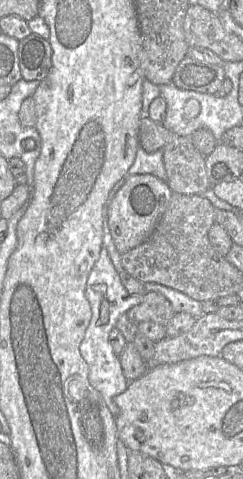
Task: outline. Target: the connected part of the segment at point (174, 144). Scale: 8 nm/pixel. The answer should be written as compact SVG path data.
M149 116L140 120L138 140L140 146L147 152L153 153L159 149L163 150L163 163L167 175L167 184L173 193L183 195L202 195L211 188L204 157L190 142L188 137L179 136L161 123L154 122Z

